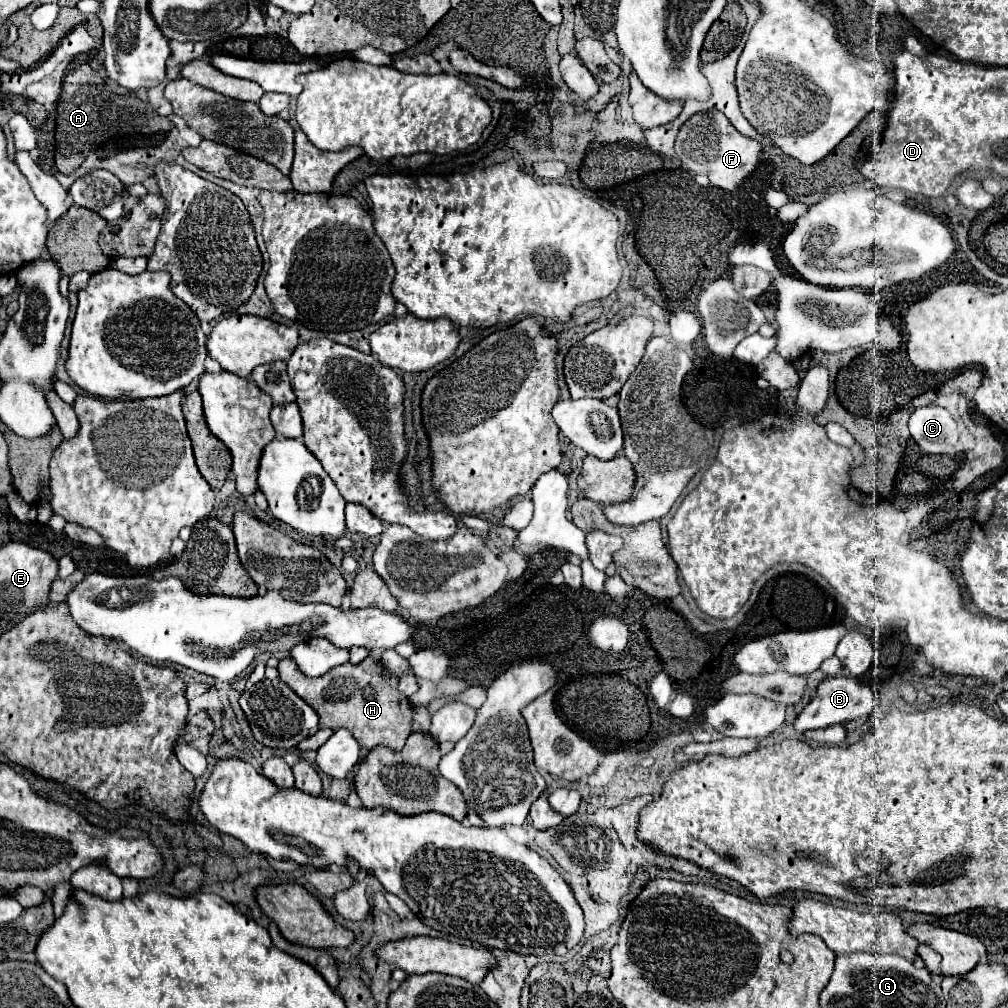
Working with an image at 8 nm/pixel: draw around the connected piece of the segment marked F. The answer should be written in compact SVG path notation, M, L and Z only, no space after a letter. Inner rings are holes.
M710 108L706 112L690 116L690 120L682 124L676 136L674 150L690 172L706 174L714 186L724 188L728 192L736 192L738 184L756 168L762 146L758 140L742 136L720 110Z

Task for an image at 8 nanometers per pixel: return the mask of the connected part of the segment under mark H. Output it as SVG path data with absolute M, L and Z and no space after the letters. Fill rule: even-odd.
M372 656L360 664L342 664L340 668L332 668L326 672L326 676L320 678L302 674L294 666L292 658L282 658L278 672L280 680L286 682L306 704L318 712L320 728L346 728L354 734L364 750L372 750L376 746L402 750L406 738L410 736L410 720L414 708L410 700L398 692L398 678Z

